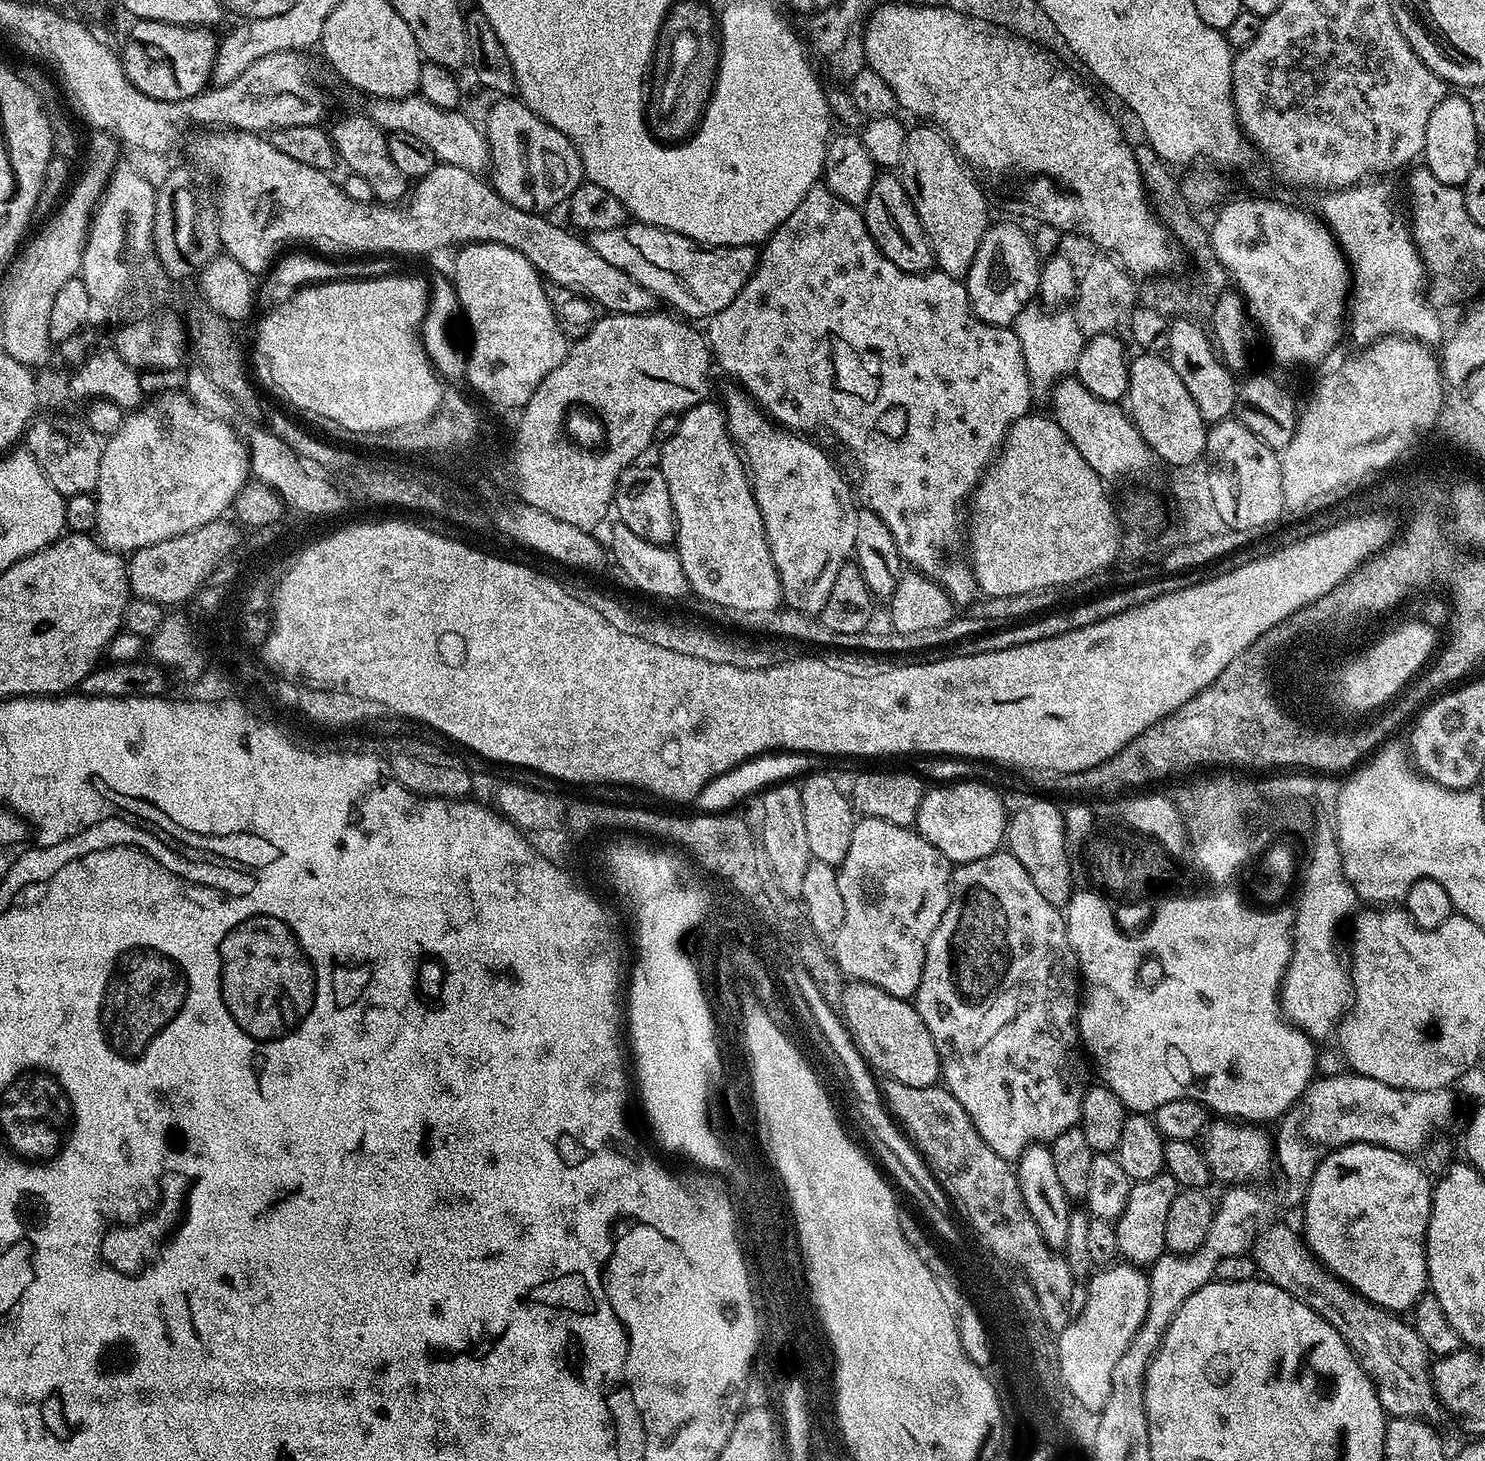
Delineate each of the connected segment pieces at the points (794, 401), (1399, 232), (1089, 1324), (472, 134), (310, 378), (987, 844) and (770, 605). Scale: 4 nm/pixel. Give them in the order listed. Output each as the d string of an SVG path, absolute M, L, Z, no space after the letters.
M826 186L811 188L798 202L798 210L778 226L764 241L758 252L756 268L752 277L738 290L734 302L707 321L706 339L713 361L728 376L733 376L747 395L779 427L796 434L812 434L825 428L846 451L852 455L856 468L860 471L860 481L855 481L854 492L859 503L873 512L886 524L893 535L900 559L909 569L932 580L951 598L953 605L968 604L978 596L976 573L973 565L963 556L964 528L960 525L960 507L964 499L975 493L985 473L993 463L998 449L1004 443L1008 428L1018 418L1029 415L1034 399L1032 383L1026 370L1026 358L1022 358L1022 346L1011 327L988 324L972 312L968 300L967 287L957 277L948 276L939 270L903 272L890 258L878 250L874 238L866 230L863 211L857 205L848 204L838 198Z
M1361 182L1349 188L1332 190L1321 202L1323 223L1330 229L1347 263L1350 265L1350 312L1352 308L1352 340L1359 346L1375 343L1384 336L1399 336L1419 341L1425 346L1440 336L1440 320L1436 317L1429 293L1426 291L1426 265L1416 248L1409 221L1392 208L1392 192L1384 184Z
M1112 1262L1101 1268L1104 1268L1101 1272L1091 1273L1080 1313L1069 1319L1063 1328L1063 1337L1058 1338L1066 1384L1072 1388L1075 1398L1083 1404L1091 1404L1095 1414L1106 1406L1114 1366L1118 1366L1122 1354L1126 1354L1148 1313L1148 1273L1143 1267Z
M419 94L403 96L401 100L377 99L370 109L372 121L385 133L405 132L422 138L426 146L430 146L437 161L450 166L462 166L462 170L470 170L477 174L489 171L492 163L492 149L488 147L488 138L483 131L476 129L476 124L460 110L445 110L426 102Z
M395 274L372 279L336 280L328 283L311 284L293 294L289 301L276 307L269 307L264 312L266 313L264 321L261 322L260 329L256 332L256 344L260 347L265 362L268 363L268 372L272 375L273 382L280 387L281 394L294 407L301 408L304 412L316 411L320 418L335 414L336 418L332 424L339 426L345 433L348 433L351 428L378 428L382 431L382 429L394 423L407 426L415 423L423 424L435 415L440 405L442 380L428 359L427 350L424 349L421 340L421 328L424 316L427 314L430 284L427 279L423 280L420 276L402 275Z
M967 779L931 787L919 804L915 827L920 836L943 854L949 863L969 864L1001 851L1006 840L1004 800L993 785Z
M711 399L695 404L680 416L674 438L663 441L658 467L670 490L674 517L674 549L680 556L689 589L701 596L701 601L722 608L740 611L775 612L781 607L782 593L778 570L770 554L762 514L752 493L752 482L745 461L728 432L728 418L723 407Z

